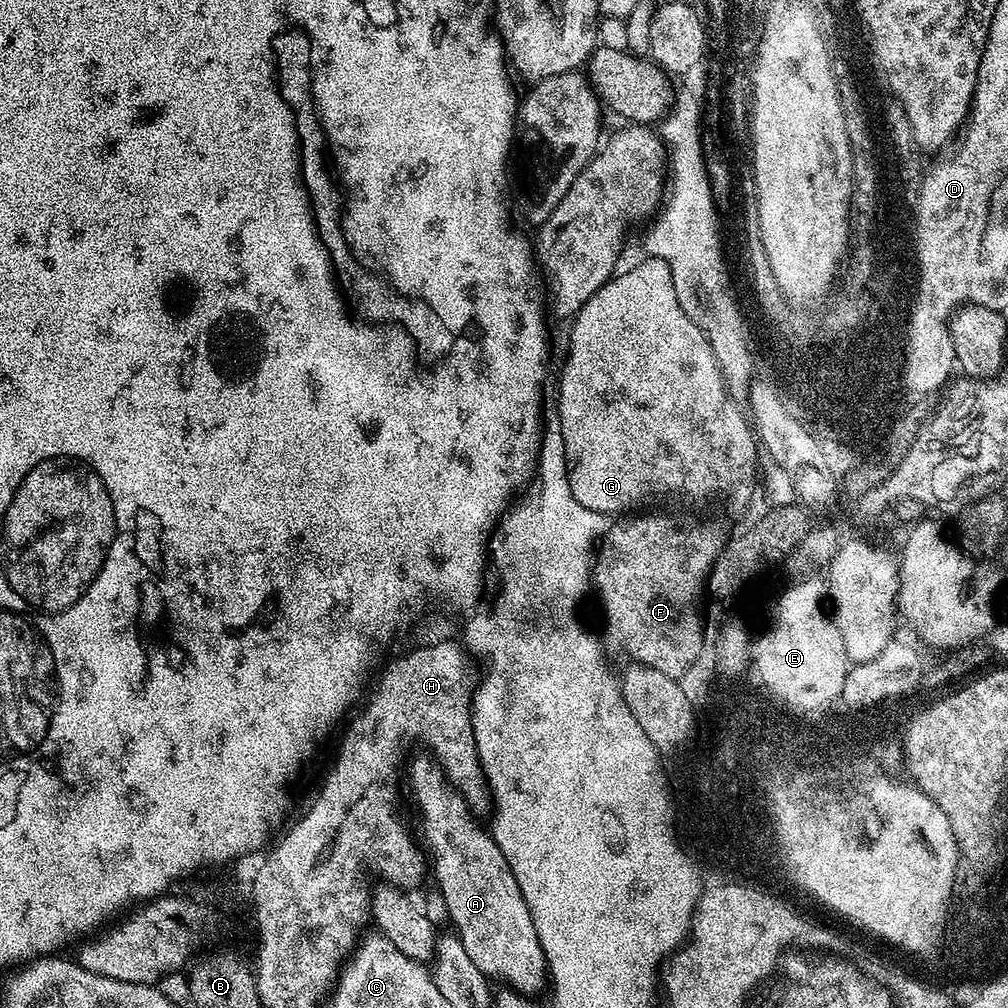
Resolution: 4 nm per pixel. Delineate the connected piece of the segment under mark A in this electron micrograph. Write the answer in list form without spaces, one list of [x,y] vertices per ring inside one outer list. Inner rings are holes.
[[[423,755],[407,765],[406,780],[407,783],[408,780],[412,783],[412,796],[416,799],[417,810],[420,811],[419,835],[430,857],[430,872],[433,877],[436,875],[440,896],[448,907],[448,916],[452,919],[453,926],[456,927],[455,935],[460,938],[466,953],[470,954],[471,961],[489,981],[496,982],[496,979],[500,979],[504,983],[501,985],[520,993],[521,996],[539,997],[544,984],[546,988],[550,980],[548,959],[538,938],[538,930],[534,930],[530,906],[526,906],[526,898],[522,898],[518,878],[514,878],[510,862],[506,862],[502,850],[498,850],[491,831],[487,827],[480,828],[479,822],[476,821],[479,819],[464,801],[464,795],[450,783],[448,775],[431,755]]]

